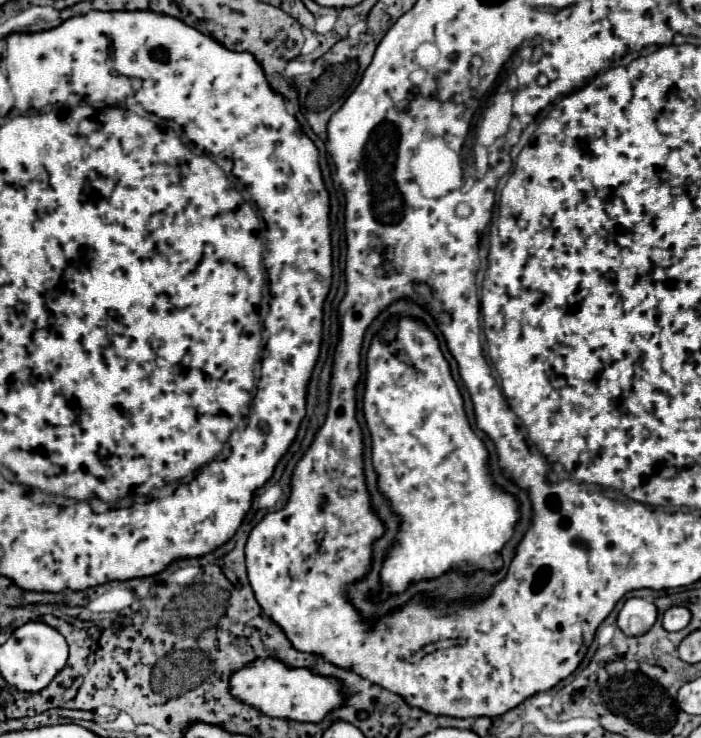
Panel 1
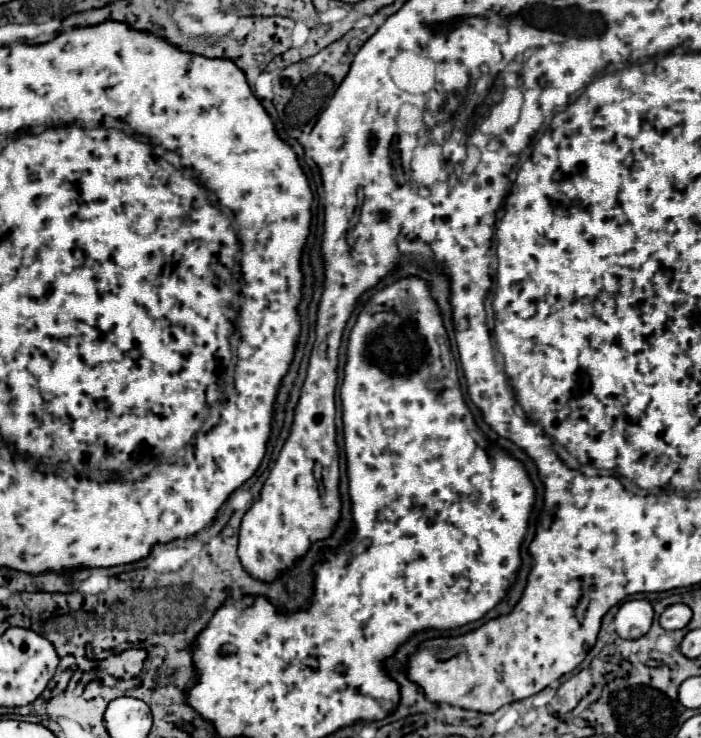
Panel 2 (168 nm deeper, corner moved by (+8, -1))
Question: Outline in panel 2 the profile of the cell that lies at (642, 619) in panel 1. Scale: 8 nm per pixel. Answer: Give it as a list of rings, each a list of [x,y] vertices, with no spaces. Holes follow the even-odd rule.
[[[628,600],[620,606],[614,618],[614,626],[620,638],[636,640],[650,630],[652,618],[654,618],[654,610],[648,600]]]

